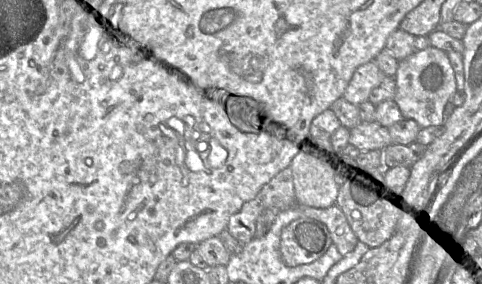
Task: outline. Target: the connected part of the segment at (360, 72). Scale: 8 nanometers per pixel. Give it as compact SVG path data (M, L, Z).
M374 60L364 63L355 70L343 97L358 106L369 100L372 90L378 87L385 77Z

